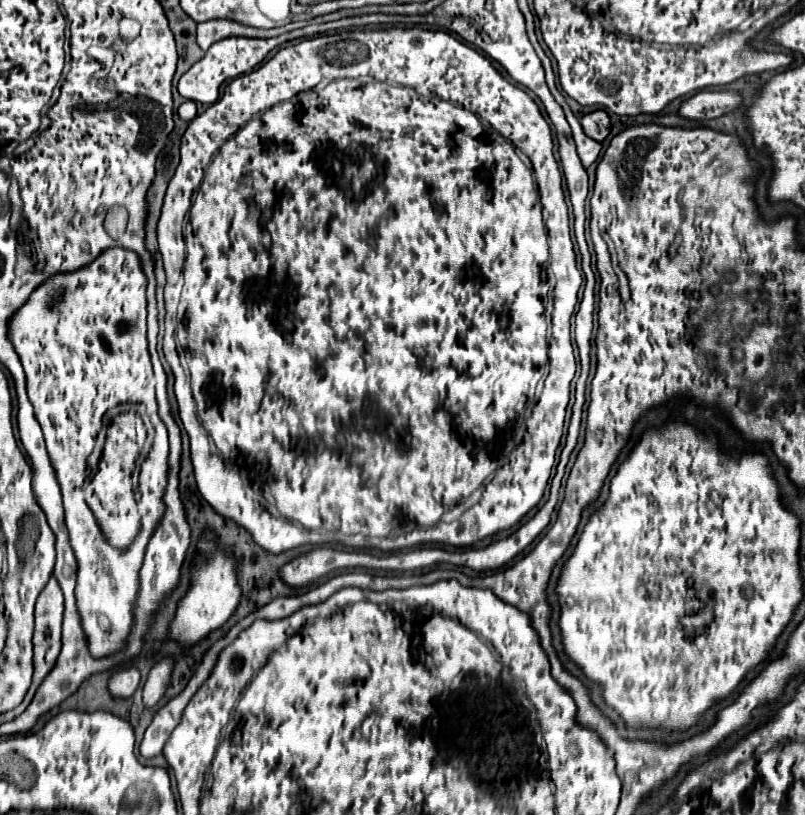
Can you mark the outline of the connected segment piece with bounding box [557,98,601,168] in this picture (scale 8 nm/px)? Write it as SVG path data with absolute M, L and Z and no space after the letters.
M559 98L557 102L559 102L559 104L561 104L561 108L565 110L567 122L569 122L571 130L573 130L573 138L575 138L575 144L577 144L577 154L579 154L579 158L581 158L581 162L583 162L583 166L585 166L585 168L589 168L589 166L597 160L597 156L599 156L599 152L601 152L601 144L599 144L599 142L595 142L593 138L585 136L585 132L581 130L579 120L573 116L573 112L571 112L571 108L567 106L565 98Z

